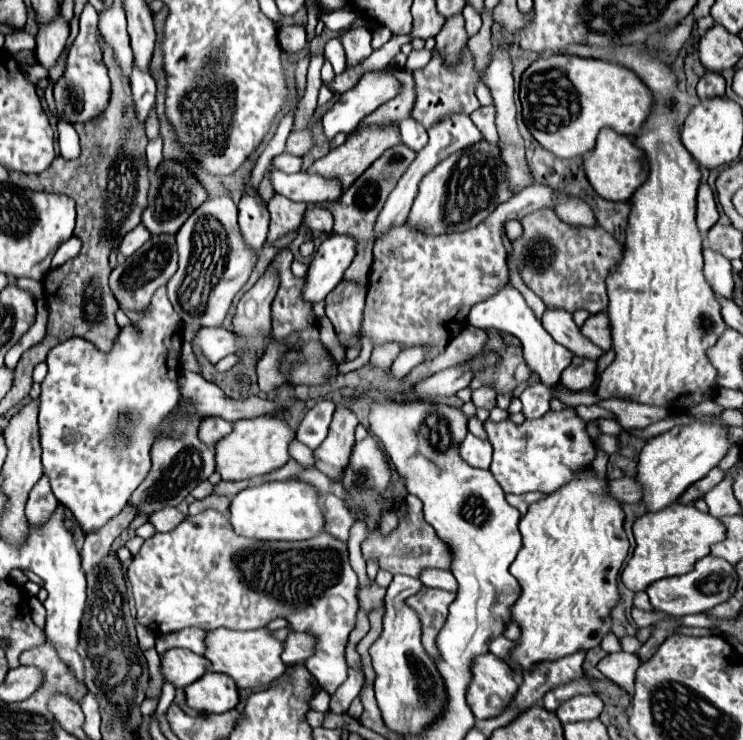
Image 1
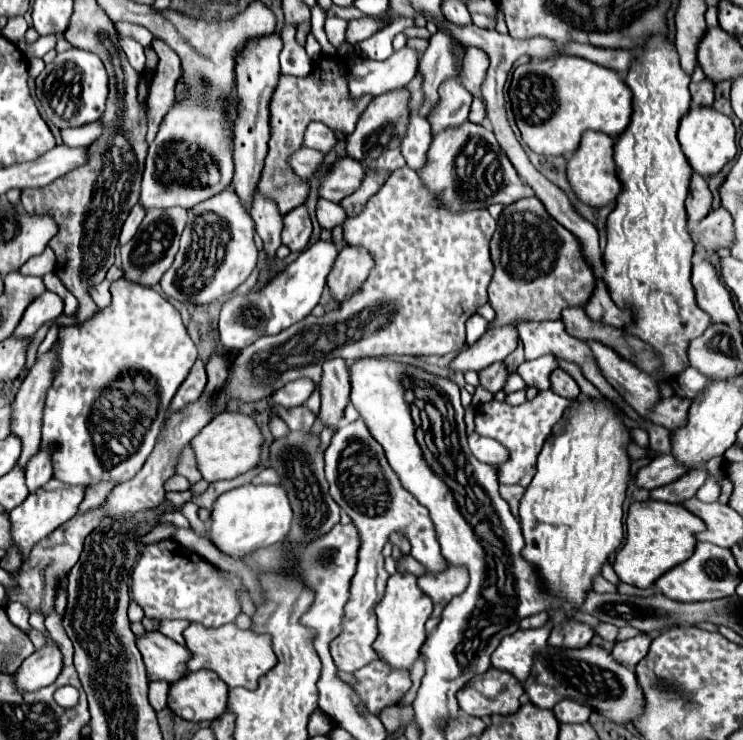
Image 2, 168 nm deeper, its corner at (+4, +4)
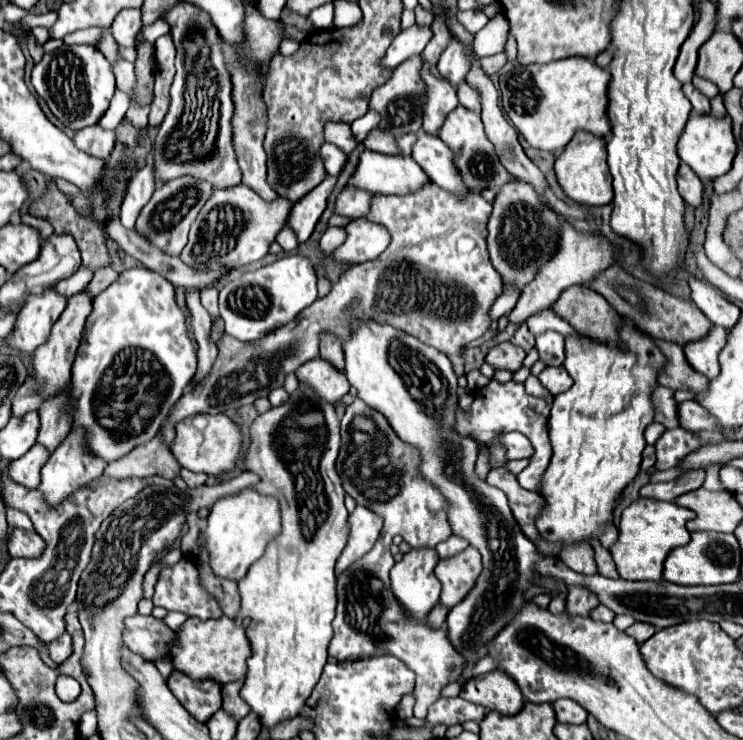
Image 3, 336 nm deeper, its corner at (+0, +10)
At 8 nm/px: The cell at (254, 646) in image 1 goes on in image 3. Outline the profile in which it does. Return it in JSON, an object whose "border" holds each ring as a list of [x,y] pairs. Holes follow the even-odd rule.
{"border":[[[222,616],[218,620],[188,618],[184,622],[184,626],[176,632],[180,646],[172,648],[172,652],[170,652],[174,668],[182,670],[184,674],[188,674],[194,680],[212,678],[212,680],[218,680],[220,684],[228,684],[228,682],[246,678],[246,674],[248,674],[246,660],[252,654],[250,640],[246,636],[246,628],[248,628],[246,620],[228,618],[228,616]]]}

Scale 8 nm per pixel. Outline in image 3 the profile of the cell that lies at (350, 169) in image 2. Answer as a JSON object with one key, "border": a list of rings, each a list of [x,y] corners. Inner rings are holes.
{"border":[[[364,150],[348,186],[372,194],[408,194],[418,190],[424,180],[428,180],[428,176],[410,156],[384,156]]]}

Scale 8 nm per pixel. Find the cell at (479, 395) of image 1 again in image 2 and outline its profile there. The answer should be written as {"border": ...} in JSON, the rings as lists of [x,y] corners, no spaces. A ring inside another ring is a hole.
{"border":[[[494,362],[486,370],[480,370],[480,386],[490,390],[492,394],[496,394],[498,390],[504,388],[506,378],[508,378],[508,370],[506,370],[504,362]]]}

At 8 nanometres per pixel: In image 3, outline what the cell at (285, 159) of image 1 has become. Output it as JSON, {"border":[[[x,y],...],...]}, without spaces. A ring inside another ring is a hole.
{"border":[[[326,142],[320,148],[320,156],[322,156],[322,162],[324,162],[326,172],[330,176],[338,176],[340,170],[342,170],[342,166],[344,166],[344,162],[346,162],[346,154],[340,148],[336,148],[334,144],[328,144]]]}

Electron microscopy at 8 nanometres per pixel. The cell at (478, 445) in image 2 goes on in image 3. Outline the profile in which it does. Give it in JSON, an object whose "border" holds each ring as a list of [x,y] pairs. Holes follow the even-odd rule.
{"border":[[[520,432],[500,434],[498,436],[498,444],[502,448],[506,448],[506,458],[508,460],[520,460],[520,458],[532,456],[532,444],[530,444],[530,440],[524,434],[520,434]]]}

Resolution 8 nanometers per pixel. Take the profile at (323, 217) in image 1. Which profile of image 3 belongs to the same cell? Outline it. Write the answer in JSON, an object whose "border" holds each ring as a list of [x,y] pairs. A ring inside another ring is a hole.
{"border":[[[344,188],[336,202],[334,202],[334,214],[338,216],[346,216],[350,220],[356,220],[356,218],[362,218],[366,212],[368,212],[368,204],[370,204],[370,198],[374,194],[368,194],[368,192],[362,192],[358,188]]]}

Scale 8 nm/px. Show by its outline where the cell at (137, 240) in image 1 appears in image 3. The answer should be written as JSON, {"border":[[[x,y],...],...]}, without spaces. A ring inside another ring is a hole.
{"border":[[[148,156],[146,168],[138,170],[136,176],[128,184],[128,194],[122,202],[122,214],[120,214],[120,222],[124,224],[124,228],[134,230],[136,218],[140,210],[144,208],[144,204],[148,204],[148,200],[152,198],[154,188],[156,188],[156,182],[154,182],[154,172],[152,172],[152,156]]]}

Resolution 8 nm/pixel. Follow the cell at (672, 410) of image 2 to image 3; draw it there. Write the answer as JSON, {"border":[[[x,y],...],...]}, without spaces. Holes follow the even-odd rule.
{"border":[[[696,400],[678,404],[678,420],[680,420],[680,426],[690,432],[716,430],[716,420]]]}

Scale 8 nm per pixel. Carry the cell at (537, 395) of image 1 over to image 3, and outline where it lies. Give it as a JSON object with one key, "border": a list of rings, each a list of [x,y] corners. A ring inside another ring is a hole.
{"border":[[[546,332],[536,336],[536,350],[540,360],[546,366],[562,366],[564,364],[564,338],[558,332]]]}

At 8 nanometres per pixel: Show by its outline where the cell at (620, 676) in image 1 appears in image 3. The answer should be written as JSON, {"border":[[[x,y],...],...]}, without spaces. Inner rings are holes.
{"border":[[[634,622],[634,624],[626,630],[626,634],[632,636],[638,644],[644,644],[654,632],[656,632],[656,628],[652,628],[652,624],[644,624],[644,622]]]}

